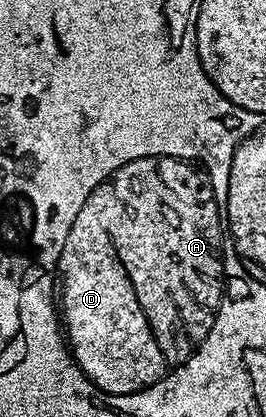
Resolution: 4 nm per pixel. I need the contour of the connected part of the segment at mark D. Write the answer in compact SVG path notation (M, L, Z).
M99 193L87 201L87 209L79 215L75 229L71 229L71 237L66 241L59 256L63 261L63 275L67 277L67 309L61 317L72 357L86 377L106 393L133 394L148 389L169 371L169 361L162 355L149 315L138 302L133 285L120 269L111 245L107 243L107 234L99 225Z

